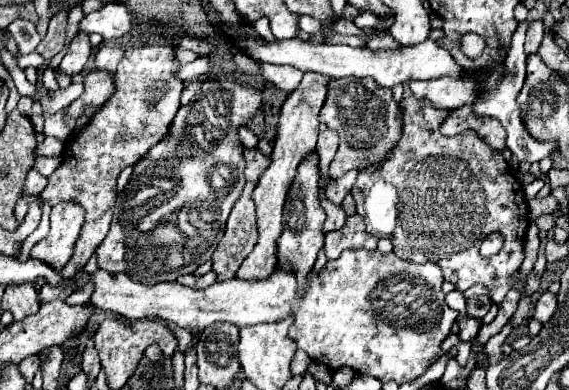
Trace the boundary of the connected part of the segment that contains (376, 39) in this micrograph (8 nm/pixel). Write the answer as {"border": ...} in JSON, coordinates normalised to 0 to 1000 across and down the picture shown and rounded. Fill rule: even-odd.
{"border":[[[671,79],[671,85],[664,85],[664,90],[654,90],[643,121],[647,121],[650,131],[668,131],[668,126],[689,131],[689,126],[703,126],[703,110],[696,110],[696,105],[689,100],[689,90],[682,90],[682,79]]]}

